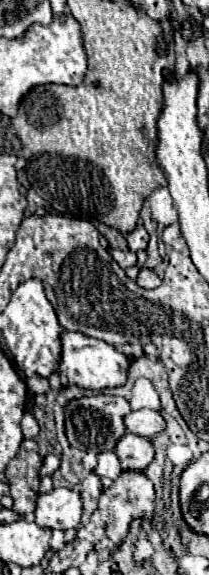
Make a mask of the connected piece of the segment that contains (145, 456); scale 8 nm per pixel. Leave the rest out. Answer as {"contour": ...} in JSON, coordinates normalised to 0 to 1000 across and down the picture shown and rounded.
{"contour":[[[608,753],[579,760],[579,767],[550,777],[550,788],[569,791],[579,812],[589,816],[636,816],[636,819],[684,819],[703,809],[732,802],[742,781],[722,774],[722,763],[665,760],[646,753]]]}

